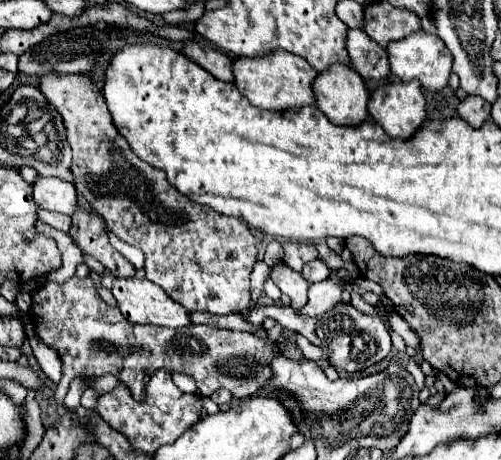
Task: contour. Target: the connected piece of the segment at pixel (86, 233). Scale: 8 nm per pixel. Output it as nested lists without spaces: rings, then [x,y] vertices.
[[[77,208],[69,236],[83,250],[83,254],[97,258],[113,276],[133,278],[137,274],[133,264],[109,244],[105,224],[97,214],[87,214],[83,208]]]

